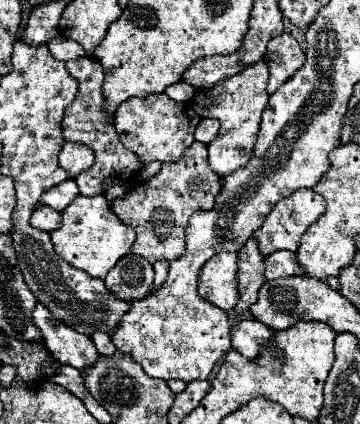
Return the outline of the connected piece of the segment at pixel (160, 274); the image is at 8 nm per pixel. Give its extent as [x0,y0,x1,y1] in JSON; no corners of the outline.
[155,260,169,290]

